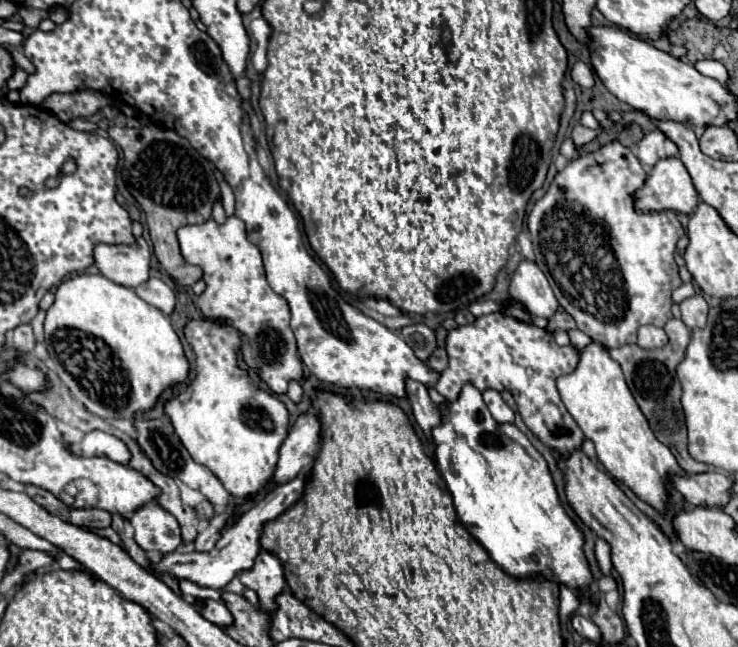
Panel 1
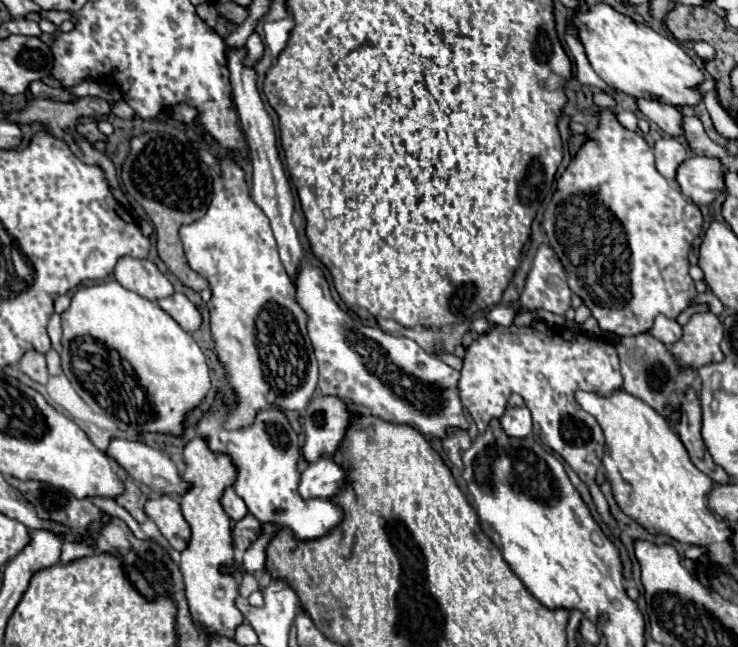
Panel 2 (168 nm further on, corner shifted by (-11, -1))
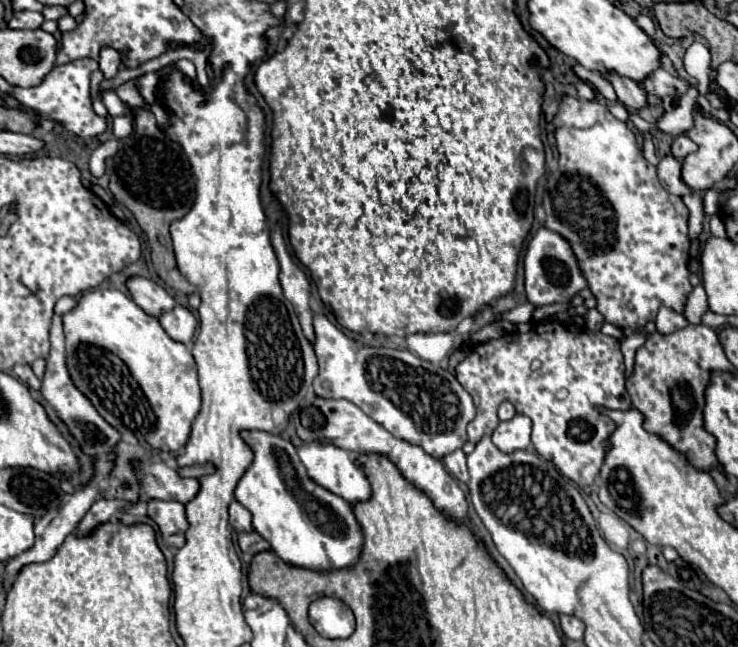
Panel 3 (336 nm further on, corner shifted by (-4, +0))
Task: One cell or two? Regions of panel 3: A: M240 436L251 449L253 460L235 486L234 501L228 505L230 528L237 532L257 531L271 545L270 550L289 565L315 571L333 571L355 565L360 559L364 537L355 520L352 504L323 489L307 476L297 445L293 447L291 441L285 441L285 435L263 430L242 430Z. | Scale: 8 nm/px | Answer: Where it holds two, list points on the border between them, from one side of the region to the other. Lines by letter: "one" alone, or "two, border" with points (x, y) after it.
A: two, border (234, 500), (238, 500), (250, 512), (253, 529)

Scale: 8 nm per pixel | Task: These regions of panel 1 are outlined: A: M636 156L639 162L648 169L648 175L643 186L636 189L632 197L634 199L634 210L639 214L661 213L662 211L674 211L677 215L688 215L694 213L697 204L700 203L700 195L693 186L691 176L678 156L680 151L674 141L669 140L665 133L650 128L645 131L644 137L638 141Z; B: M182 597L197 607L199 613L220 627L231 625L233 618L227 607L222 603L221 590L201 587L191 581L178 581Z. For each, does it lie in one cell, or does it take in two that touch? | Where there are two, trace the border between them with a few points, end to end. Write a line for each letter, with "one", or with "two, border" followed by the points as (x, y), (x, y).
A: two, border (677, 157), (660, 158), (648, 169)
B: two, border (192, 601), (195, 598), (212, 598), (221, 601)

